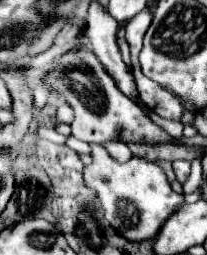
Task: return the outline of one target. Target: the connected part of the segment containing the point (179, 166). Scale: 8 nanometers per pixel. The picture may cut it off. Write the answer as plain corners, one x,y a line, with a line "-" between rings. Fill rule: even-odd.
175,160
173,162
173,170
175,170
175,176
181,184
185,184
185,180
189,178
189,172
191,172
191,164
187,160

